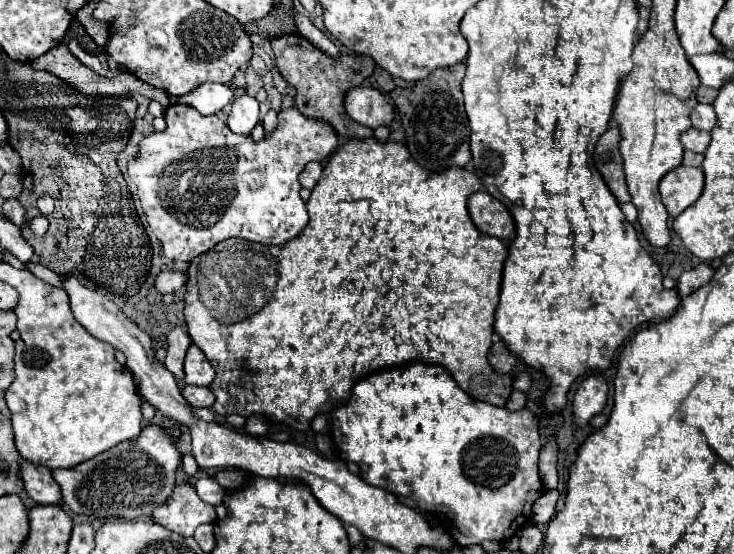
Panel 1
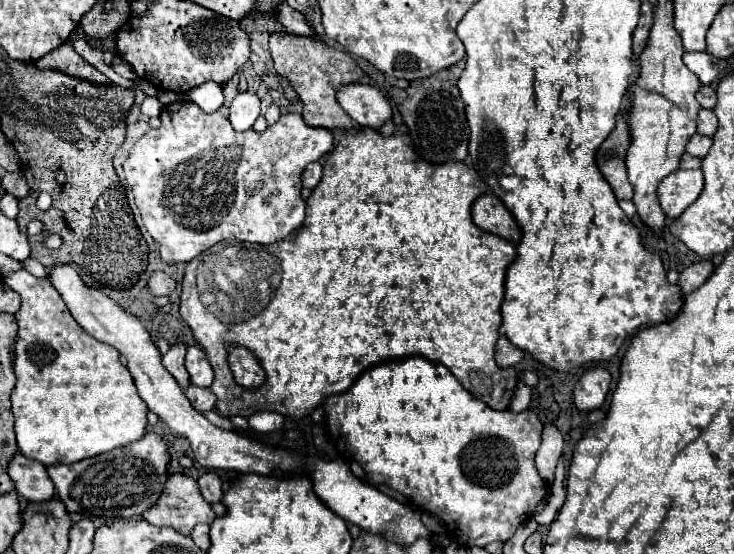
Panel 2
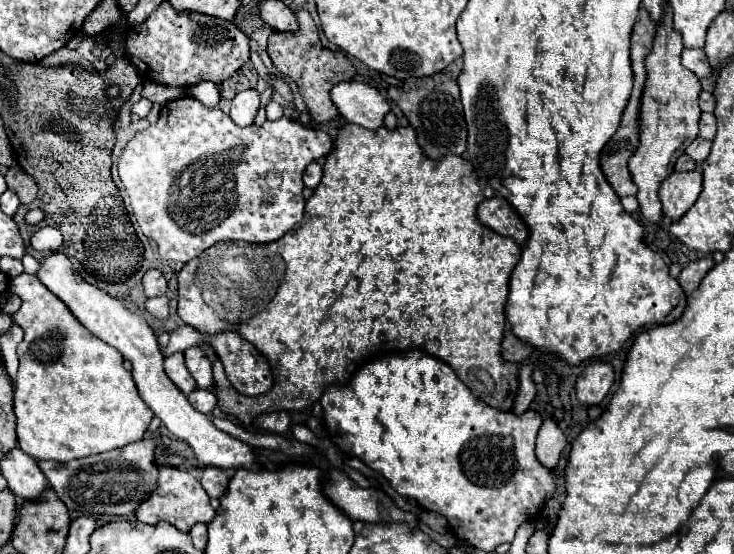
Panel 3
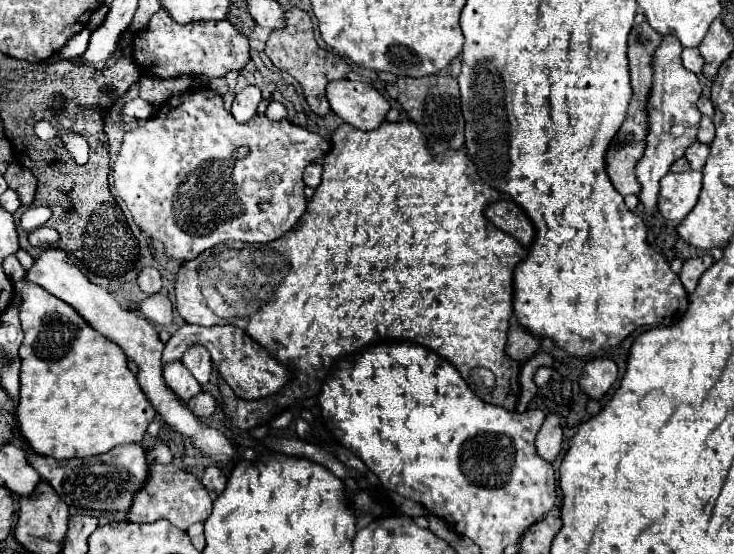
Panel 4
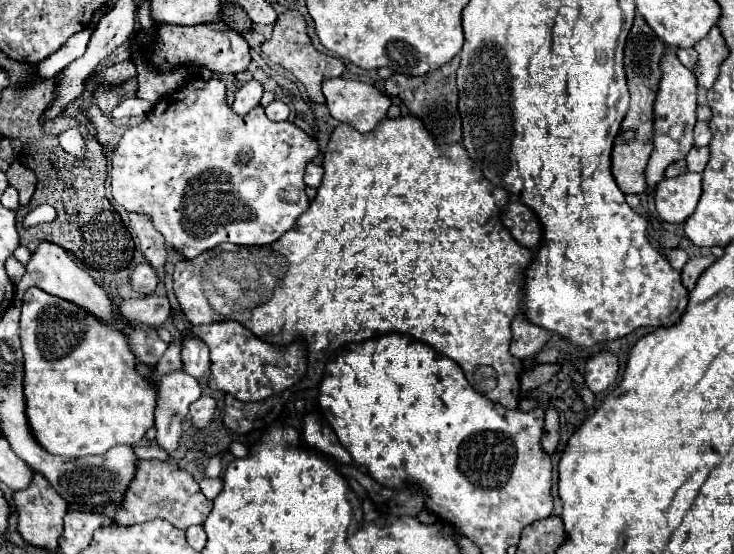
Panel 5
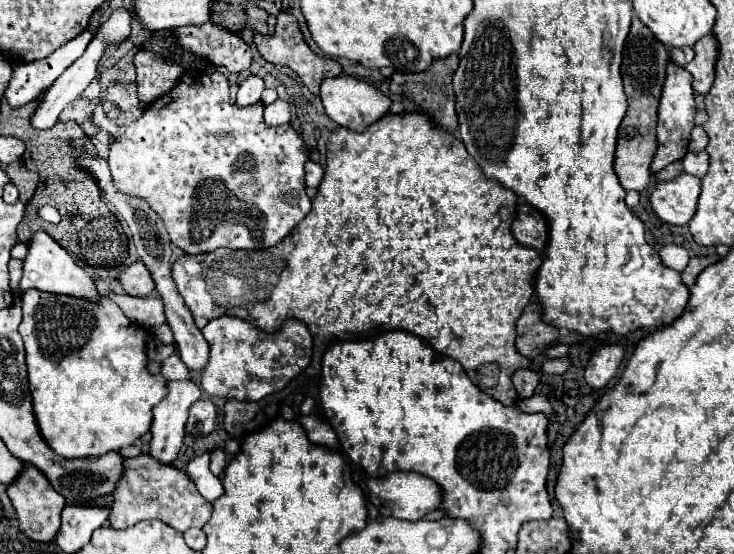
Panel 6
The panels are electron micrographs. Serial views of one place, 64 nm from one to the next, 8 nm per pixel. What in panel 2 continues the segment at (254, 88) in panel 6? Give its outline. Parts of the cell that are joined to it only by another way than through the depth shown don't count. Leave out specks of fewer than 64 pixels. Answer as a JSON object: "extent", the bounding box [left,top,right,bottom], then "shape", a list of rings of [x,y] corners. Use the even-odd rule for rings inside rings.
{"extent":[230,92,260,132],"shape":[[[240,92],[230,106],[230,124],[236,132],[250,130],[260,116],[260,98],[252,92]]]}

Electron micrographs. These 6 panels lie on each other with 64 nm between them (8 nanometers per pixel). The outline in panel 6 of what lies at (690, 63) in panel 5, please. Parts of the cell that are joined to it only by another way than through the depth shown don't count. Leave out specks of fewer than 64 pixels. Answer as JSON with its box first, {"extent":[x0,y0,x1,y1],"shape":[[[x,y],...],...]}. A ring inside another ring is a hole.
{"extent":[670,48,694,66],"shape":[[[672,48],[670,58],[672,58],[672,62],[676,62],[680,66],[686,66],[694,58],[694,50],[692,48]]]}

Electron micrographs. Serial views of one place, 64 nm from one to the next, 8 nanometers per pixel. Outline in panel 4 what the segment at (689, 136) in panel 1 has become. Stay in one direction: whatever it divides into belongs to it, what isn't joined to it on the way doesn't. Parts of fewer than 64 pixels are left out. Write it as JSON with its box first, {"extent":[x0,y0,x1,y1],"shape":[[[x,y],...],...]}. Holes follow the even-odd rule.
{"extent":[686,140,710,170],"shape":[[[698,140],[686,150],[686,158],[688,158],[688,162],[690,162],[690,166],[692,166],[694,170],[702,170],[708,154],[710,154],[710,146],[708,146],[708,144],[702,144],[702,142],[698,142]]]}

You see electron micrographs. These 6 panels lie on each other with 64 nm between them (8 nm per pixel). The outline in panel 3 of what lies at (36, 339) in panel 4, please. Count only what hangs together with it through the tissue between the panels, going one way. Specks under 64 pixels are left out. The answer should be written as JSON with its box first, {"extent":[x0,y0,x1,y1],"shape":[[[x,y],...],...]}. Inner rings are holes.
{"extent":[8,272,154,462],"shape":[[[22,272],[8,280],[8,288],[22,298],[22,306],[14,314],[14,322],[24,330],[24,340],[18,344],[20,366],[14,380],[18,446],[36,460],[70,462],[142,440],[154,414],[140,398],[132,374],[124,370],[122,354],[92,336],[36,276]]]}

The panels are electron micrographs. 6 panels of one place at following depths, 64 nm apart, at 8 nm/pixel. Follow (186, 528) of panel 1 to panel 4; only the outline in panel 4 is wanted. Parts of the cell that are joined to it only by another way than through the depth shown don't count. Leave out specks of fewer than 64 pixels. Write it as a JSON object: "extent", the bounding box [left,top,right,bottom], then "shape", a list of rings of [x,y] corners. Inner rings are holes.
{"extent":[128,464,212,530],"shape":[[[152,464],[150,480],[146,480],[144,488],[134,496],[132,508],[128,510],[130,522],[156,522],[160,518],[170,520],[176,528],[186,530],[196,522],[206,522],[212,512],[212,498],[208,496],[202,482],[192,472],[180,470],[174,464]]]}

